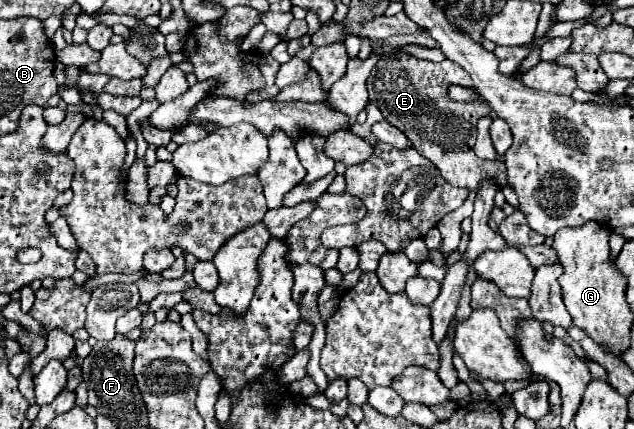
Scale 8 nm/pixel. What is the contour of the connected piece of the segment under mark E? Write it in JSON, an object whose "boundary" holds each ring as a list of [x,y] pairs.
{"boundary":[[[389,54],[381,56],[367,80],[369,102],[373,102],[385,120],[405,132],[411,146],[431,160],[441,176],[455,186],[477,190],[481,180],[493,178],[505,186],[505,166],[497,160],[481,160],[473,152],[475,144],[475,124],[481,116],[489,116],[489,104],[477,94],[469,102],[449,100],[449,86],[459,84],[463,88],[473,88],[471,76],[455,62],[443,60],[441,64],[419,60],[409,54]]]}

